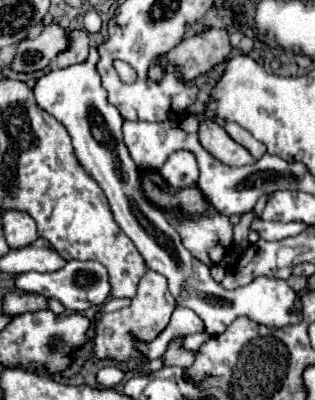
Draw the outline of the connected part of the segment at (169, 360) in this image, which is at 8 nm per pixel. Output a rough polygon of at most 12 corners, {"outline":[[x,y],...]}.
{"outline":[[174,338],[162,354],[164,366],[190,368],[196,352],[182,346],[184,338]]}

